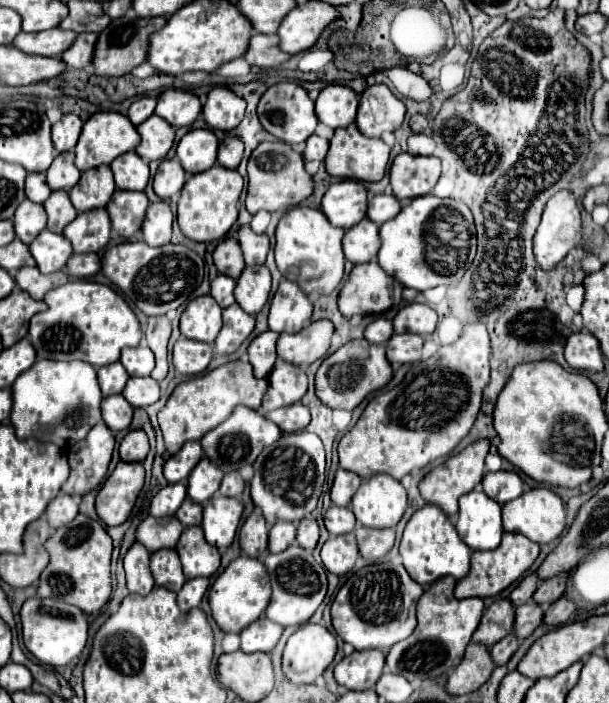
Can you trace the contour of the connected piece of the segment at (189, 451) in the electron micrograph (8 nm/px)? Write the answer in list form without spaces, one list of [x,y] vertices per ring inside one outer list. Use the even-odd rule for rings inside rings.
[[[189,441],[181,447],[179,453],[171,455],[165,465],[163,465],[163,475],[169,483],[179,483],[185,481],[191,473],[191,469],[199,463],[199,459],[203,457],[203,449],[199,441]]]

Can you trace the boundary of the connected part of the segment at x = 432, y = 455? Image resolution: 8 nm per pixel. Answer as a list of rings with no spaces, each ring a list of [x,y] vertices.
[[[469,323],[465,325],[461,337],[453,345],[441,347],[433,357],[411,367],[405,379],[397,387],[373,397],[365,407],[361,419],[349,433],[341,437],[337,445],[339,465],[345,471],[357,473],[361,479],[369,479],[377,473],[387,473],[395,479],[401,479],[413,469],[423,469],[431,461],[447,457],[457,447],[457,443],[469,433],[469,429],[477,419],[481,407],[481,393],[489,383],[489,359],[491,359],[489,343],[491,341],[487,327],[483,323]]]

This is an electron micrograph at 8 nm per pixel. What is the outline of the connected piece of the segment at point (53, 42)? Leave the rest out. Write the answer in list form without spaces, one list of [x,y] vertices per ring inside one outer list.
[[[47,29],[39,33],[25,33],[21,31],[19,37],[13,41],[13,45],[25,53],[31,55],[49,55],[49,57],[61,57],[69,45],[77,39],[77,33],[65,31],[65,29]]]

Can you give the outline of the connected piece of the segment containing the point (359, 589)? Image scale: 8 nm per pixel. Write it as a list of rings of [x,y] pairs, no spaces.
[[[375,563],[353,573],[345,585],[339,589],[333,605],[331,619],[335,633],[351,643],[357,651],[363,649],[381,649],[407,639],[415,625],[415,605],[423,595],[423,587],[415,583],[403,565],[395,563]]]

